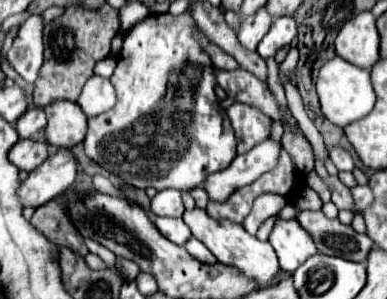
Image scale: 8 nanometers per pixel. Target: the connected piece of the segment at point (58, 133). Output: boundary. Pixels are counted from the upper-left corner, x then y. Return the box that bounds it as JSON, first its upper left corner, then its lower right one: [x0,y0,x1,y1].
[44,101,88,149]

